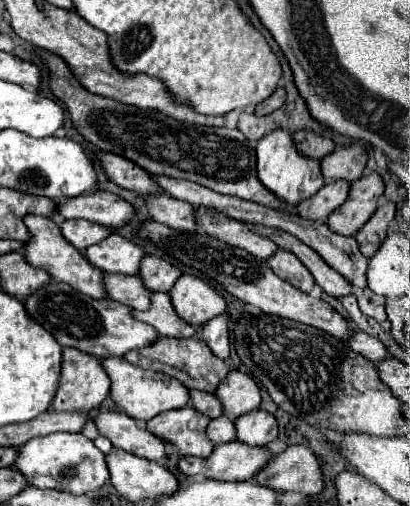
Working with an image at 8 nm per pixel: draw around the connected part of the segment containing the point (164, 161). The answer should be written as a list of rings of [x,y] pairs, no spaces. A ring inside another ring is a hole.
[[[35,49],[35,53],[49,69],[51,93],[65,103],[75,129],[97,149],[127,157],[149,173],[161,173],[173,179],[187,179],[217,193],[261,203],[265,207],[285,209],[281,201],[269,195],[261,181],[257,181],[255,149],[239,129],[193,125],[177,121],[161,111],[139,109],[133,105],[117,103],[115,99],[89,93],[87,89],[81,89],[81,85],[77,85],[77,79],[69,73],[69,67],[65,65],[65,61],[61,61],[61,57],[41,49]]]

